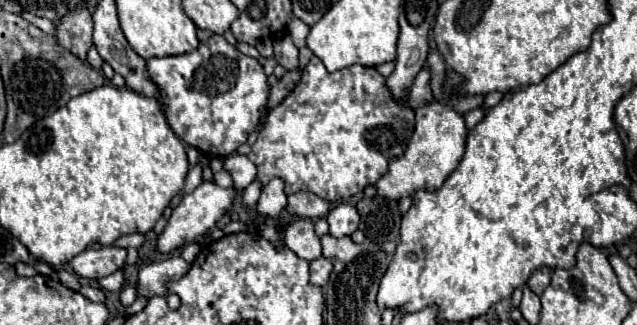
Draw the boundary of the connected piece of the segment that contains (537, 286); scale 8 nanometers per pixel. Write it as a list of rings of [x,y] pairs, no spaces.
[[[543,267],[543,271],[537,269],[537,271],[529,277],[527,285],[529,285],[529,289],[533,289],[533,293],[541,295],[541,293],[545,291],[545,287],[549,285],[549,281],[551,281],[551,273],[547,271],[547,267]]]

